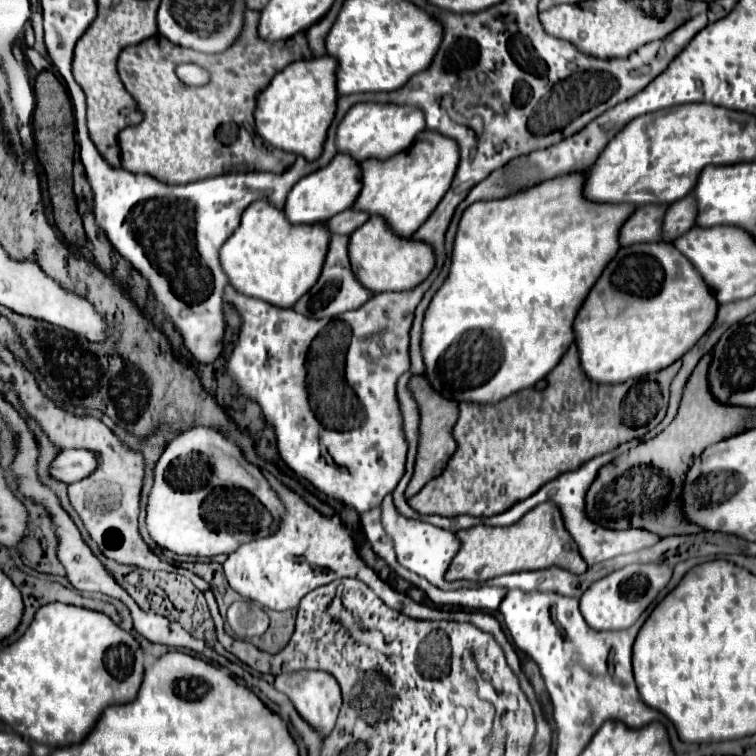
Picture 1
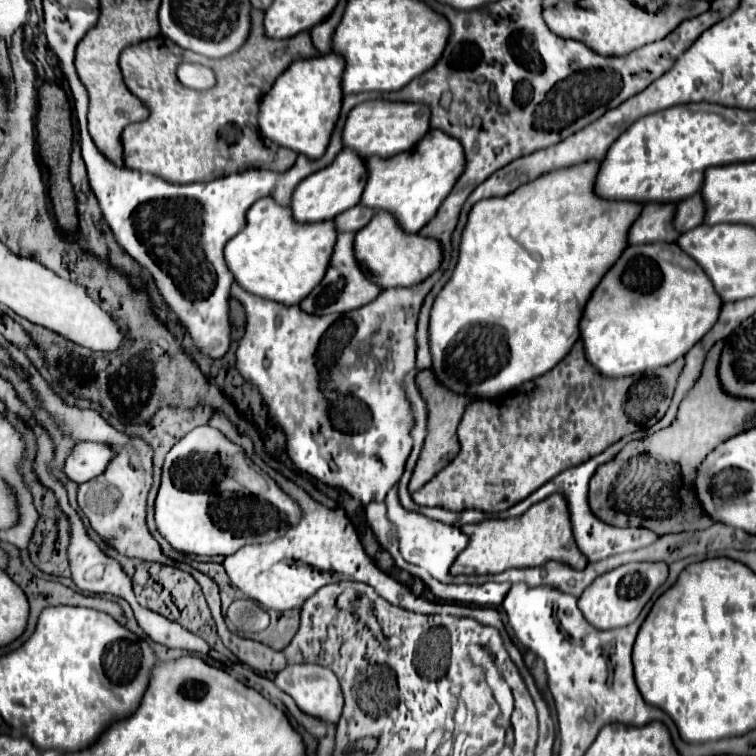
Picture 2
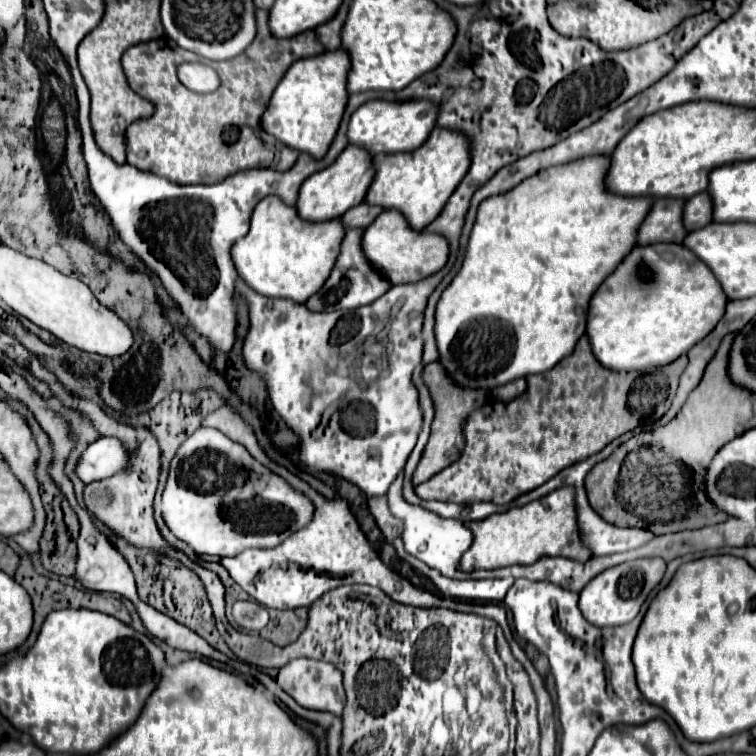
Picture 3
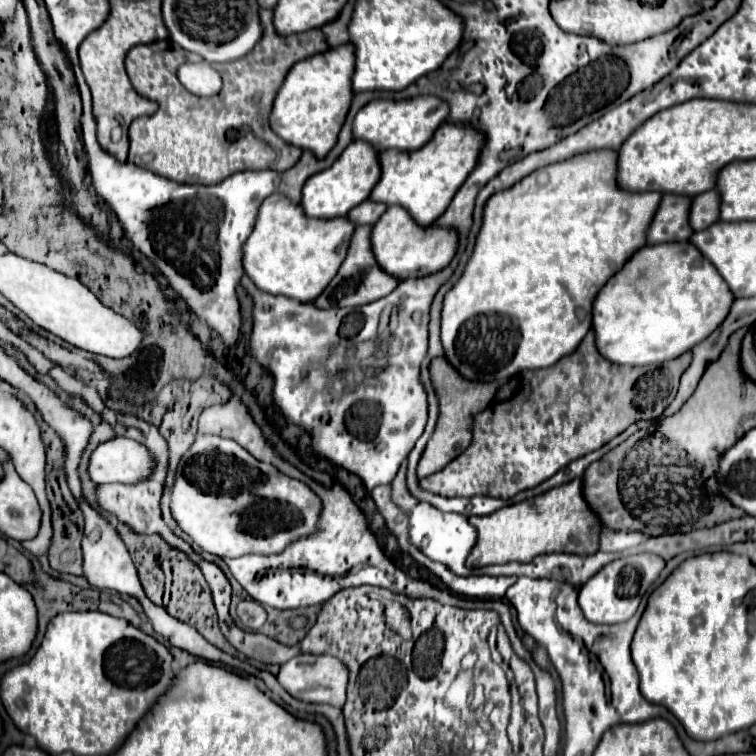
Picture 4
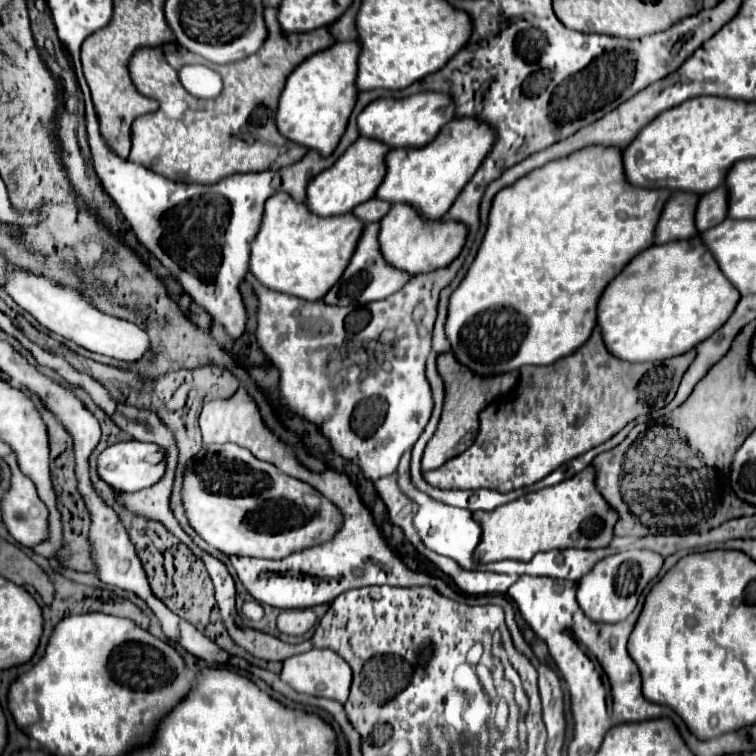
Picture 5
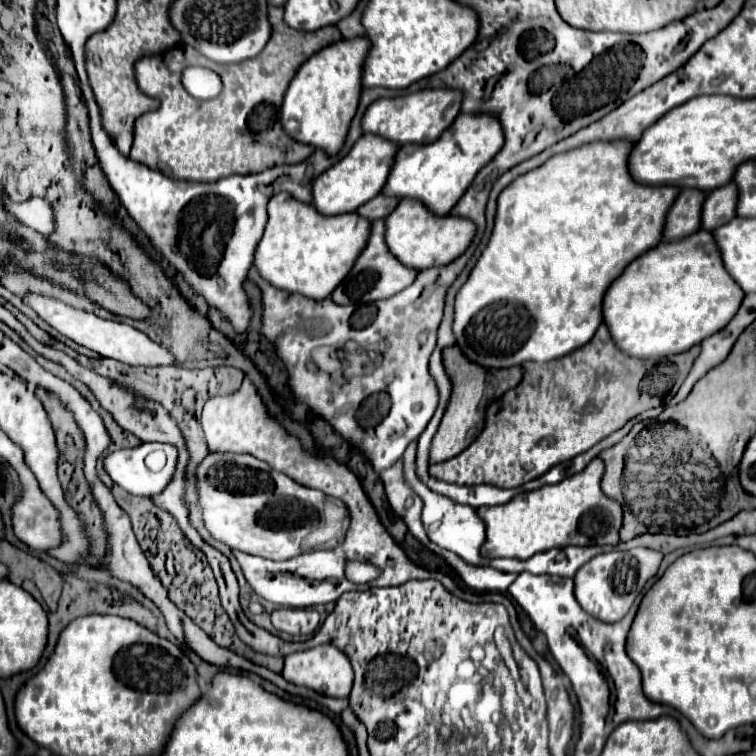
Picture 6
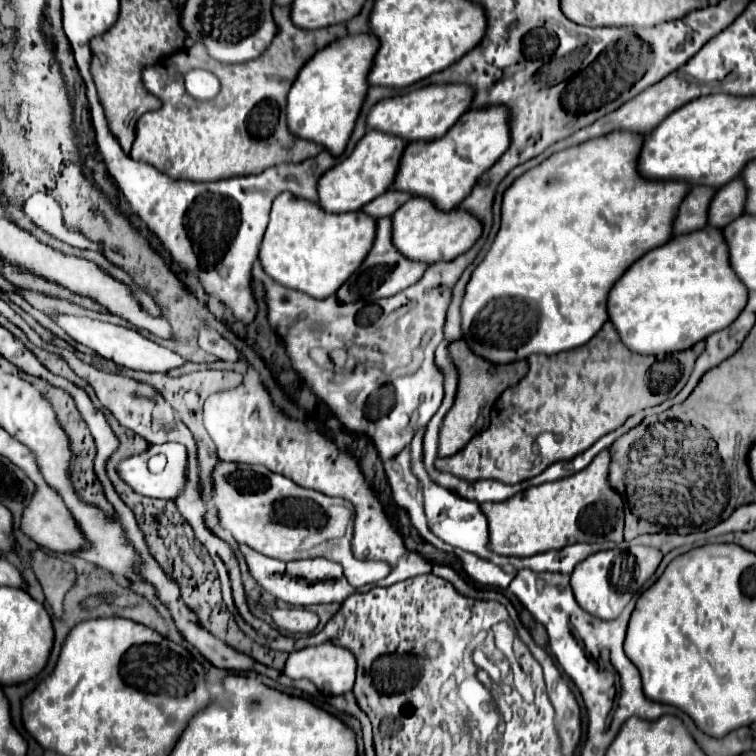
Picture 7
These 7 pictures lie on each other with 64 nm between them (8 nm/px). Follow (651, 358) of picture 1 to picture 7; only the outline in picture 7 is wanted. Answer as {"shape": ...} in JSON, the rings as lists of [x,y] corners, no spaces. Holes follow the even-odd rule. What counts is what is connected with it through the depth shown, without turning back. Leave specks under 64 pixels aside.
{"shape":[[[706,226],[690,232],[688,236],[674,236],[664,246],[658,246],[636,260],[614,284],[608,296],[608,314],[622,342],[632,352],[670,354],[692,348],[696,342],[732,324],[732,320],[744,310],[748,290],[740,284],[740,280],[736,280],[736,272],[728,268],[728,246],[724,244],[724,236],[720,236],[720,232],[720,228]]]}

